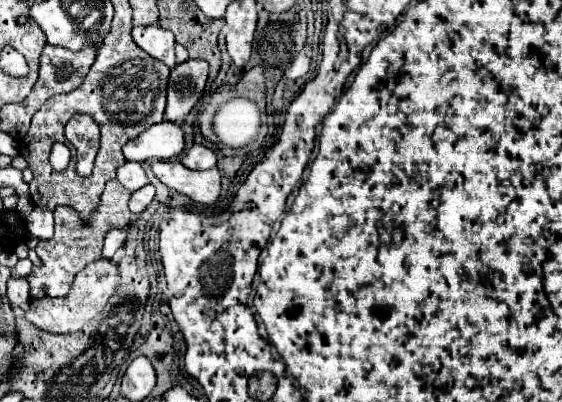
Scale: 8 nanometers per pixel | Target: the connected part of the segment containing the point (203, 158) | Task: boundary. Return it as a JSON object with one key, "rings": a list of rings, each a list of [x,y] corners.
{"rings":[[[193,145],[181,159],[181,163],[187,169],[211,169],[217,163],[217,157],[211,149],[203,147],[203,145]]]}

